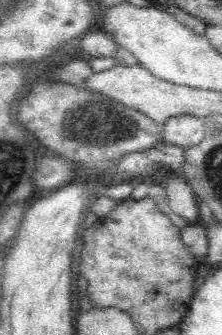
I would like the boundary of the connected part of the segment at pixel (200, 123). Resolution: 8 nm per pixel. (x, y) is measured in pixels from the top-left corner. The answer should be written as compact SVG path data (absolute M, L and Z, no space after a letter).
M193 116L169 118L167 124L161 128L161 140L173 146L191 148L205 140L205 120Z

